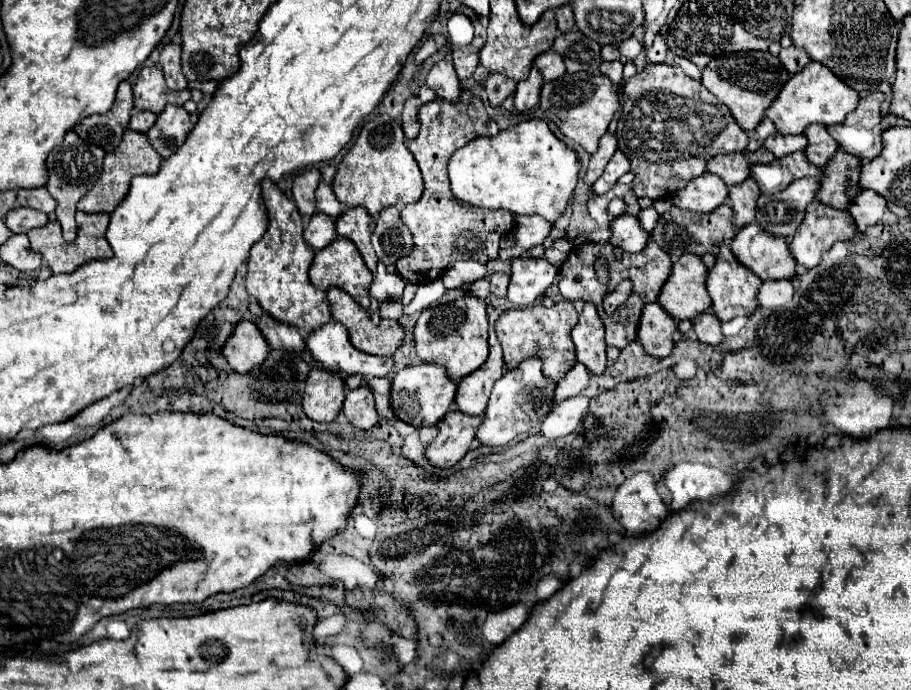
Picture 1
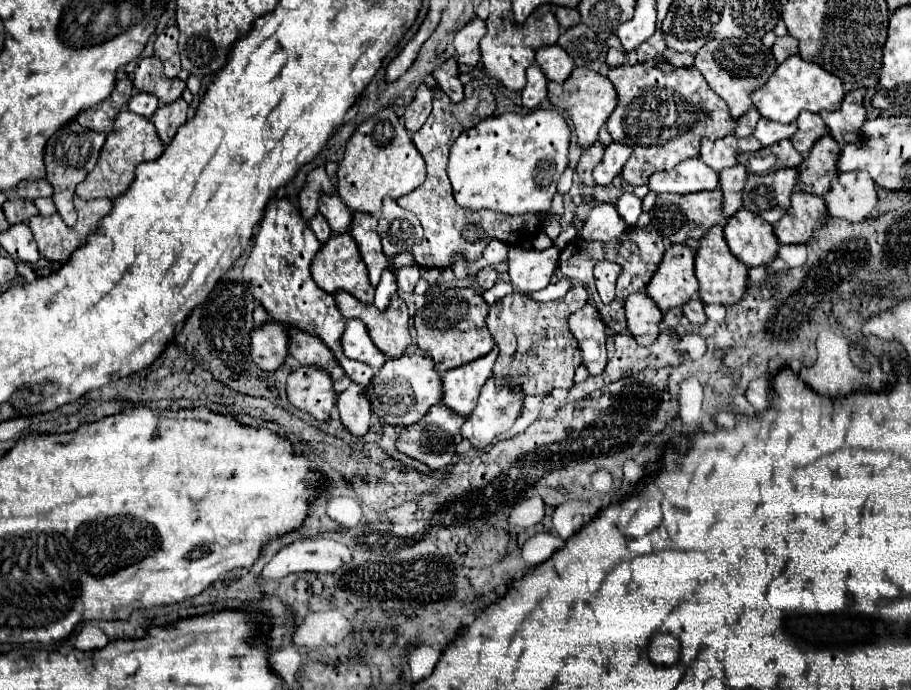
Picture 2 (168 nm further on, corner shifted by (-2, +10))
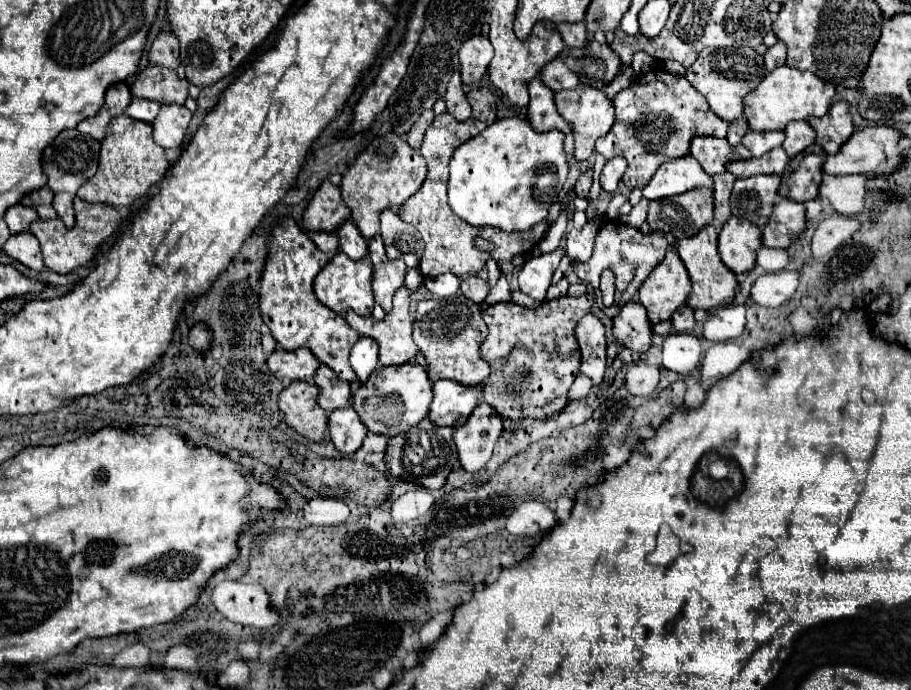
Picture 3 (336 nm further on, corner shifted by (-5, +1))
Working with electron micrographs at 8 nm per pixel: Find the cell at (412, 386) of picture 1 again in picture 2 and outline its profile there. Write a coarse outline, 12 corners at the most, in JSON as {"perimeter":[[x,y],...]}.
{"perimeter":[[430,358],[386,360],[364,392],[390,426],[418,422],[442,400]]}

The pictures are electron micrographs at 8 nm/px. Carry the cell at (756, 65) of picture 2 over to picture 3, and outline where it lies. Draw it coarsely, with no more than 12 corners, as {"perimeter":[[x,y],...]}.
{"perimeter":[[751,47],[703,49],[685,77],[723,121],[767,71]]}

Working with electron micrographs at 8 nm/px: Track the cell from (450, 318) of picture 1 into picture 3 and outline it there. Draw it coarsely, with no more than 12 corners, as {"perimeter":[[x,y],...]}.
{"perimeter":[[463,295],[425,299],[413,341],[433,383],[481,383],[487,325]]}

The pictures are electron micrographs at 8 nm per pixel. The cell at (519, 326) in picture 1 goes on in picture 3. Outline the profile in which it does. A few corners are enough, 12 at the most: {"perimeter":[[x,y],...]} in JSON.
{"perimeter":[[593,297],[483,311],[483,399],[503,419],[569,403]]}

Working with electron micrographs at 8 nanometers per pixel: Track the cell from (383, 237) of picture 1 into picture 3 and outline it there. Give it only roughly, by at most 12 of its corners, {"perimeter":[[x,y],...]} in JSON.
{"perimeter":[[393,209],[381,213],[389,259],[417,267],[421,235]]}

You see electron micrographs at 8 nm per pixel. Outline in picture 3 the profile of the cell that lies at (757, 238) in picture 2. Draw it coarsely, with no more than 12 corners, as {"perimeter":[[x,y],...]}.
{"perimeter":[[731,217],[719,233],[719,253],[733,273],[749,273],[761,229]]}

